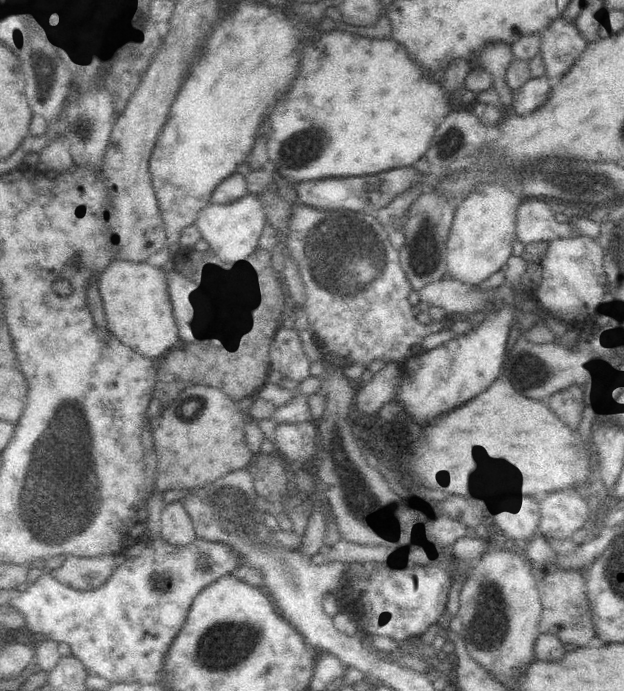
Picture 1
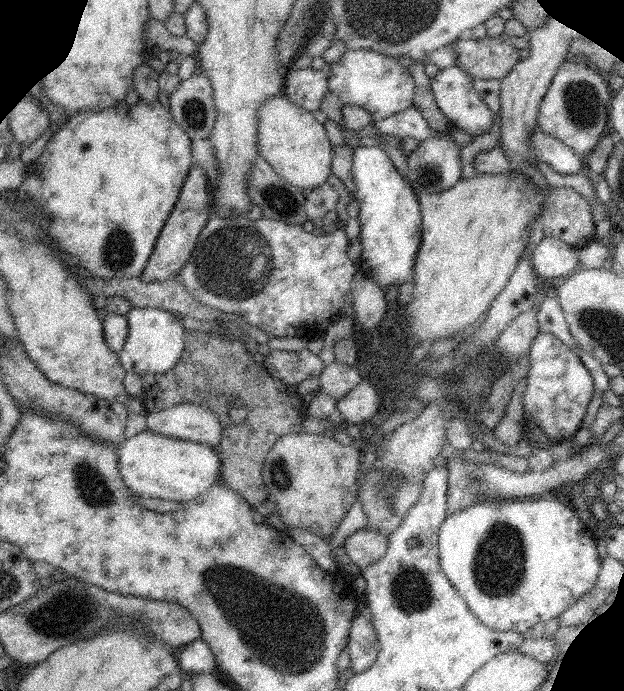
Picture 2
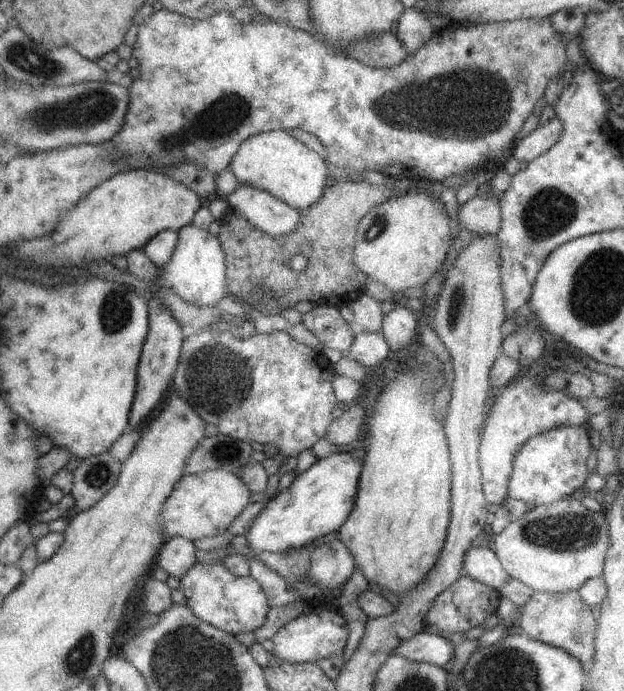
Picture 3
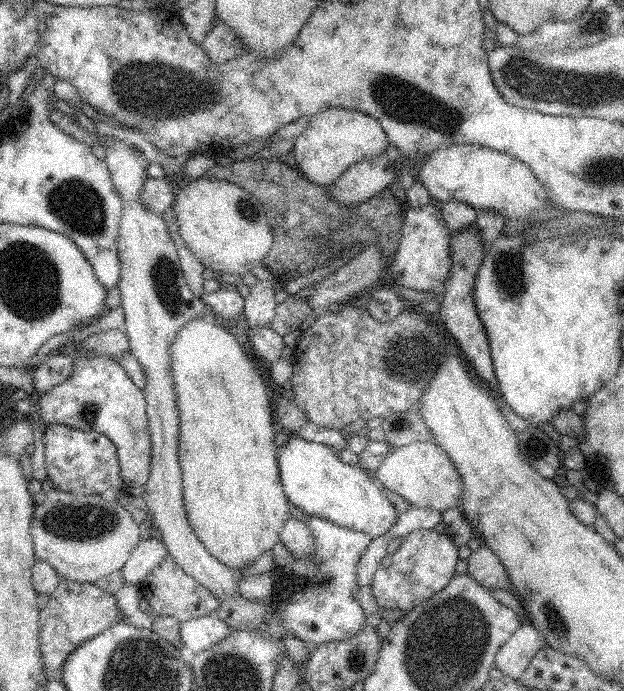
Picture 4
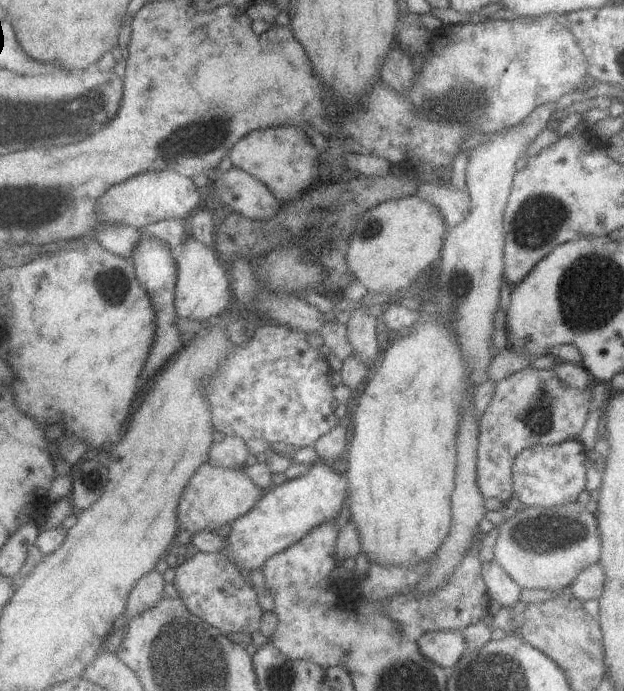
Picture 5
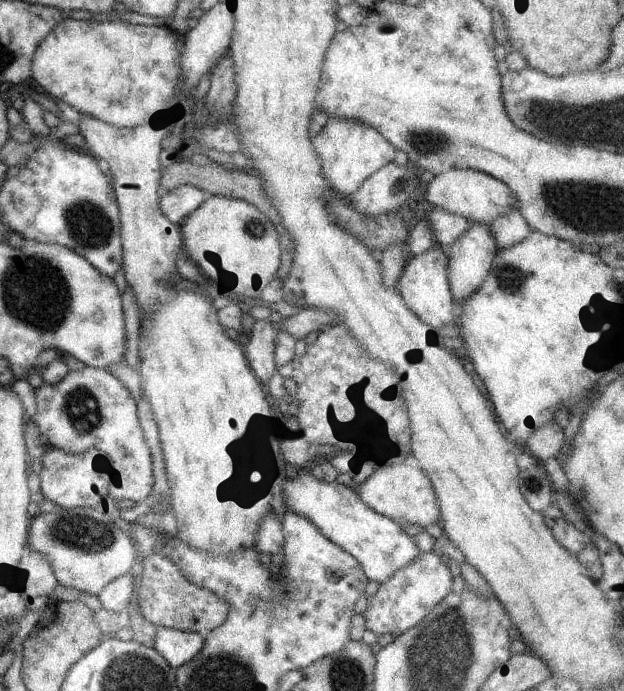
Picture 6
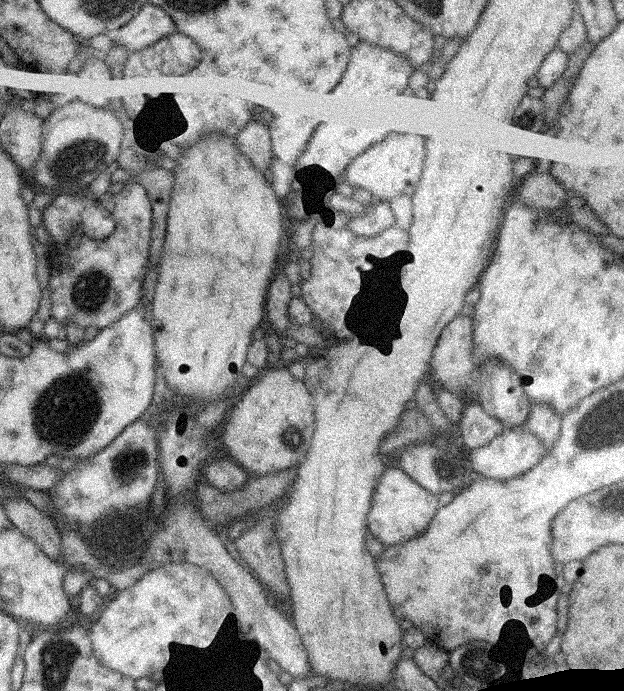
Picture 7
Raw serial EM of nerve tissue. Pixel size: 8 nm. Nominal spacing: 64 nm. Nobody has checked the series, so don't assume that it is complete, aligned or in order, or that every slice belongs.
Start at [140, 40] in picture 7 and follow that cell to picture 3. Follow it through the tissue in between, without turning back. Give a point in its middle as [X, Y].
[427, 648]

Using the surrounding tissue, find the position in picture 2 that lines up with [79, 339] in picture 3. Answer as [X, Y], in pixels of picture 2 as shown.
[100, 212]

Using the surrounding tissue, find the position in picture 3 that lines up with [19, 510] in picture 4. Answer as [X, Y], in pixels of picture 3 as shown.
[613, 518]

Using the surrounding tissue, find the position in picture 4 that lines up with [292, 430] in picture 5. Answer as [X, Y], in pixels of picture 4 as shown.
[336, 409]

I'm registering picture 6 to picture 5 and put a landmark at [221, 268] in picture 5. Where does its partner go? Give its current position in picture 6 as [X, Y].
[402, 268]

